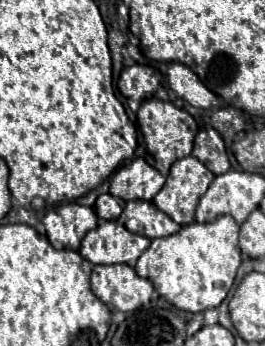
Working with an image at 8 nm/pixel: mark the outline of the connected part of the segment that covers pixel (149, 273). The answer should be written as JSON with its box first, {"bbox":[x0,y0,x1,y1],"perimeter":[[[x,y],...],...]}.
{"bbox":[136,215,240,313],"perimeter":[[[222,215],[212,223],[190,223],[178,233],[152,239],[150,247],[140,255],[136,273],[150,279],[154,289],[174,307],[190,313],[200,313],[218,307],[228,295],[236,269],[240,265],[238,223],[230,215]]]}

